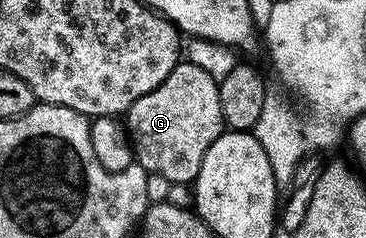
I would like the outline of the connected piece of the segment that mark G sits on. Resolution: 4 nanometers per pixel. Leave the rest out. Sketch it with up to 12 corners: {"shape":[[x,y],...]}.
{"shape":[[187,60],[134,100],[135,161],[195,183],[225,130],[219,81]]}

